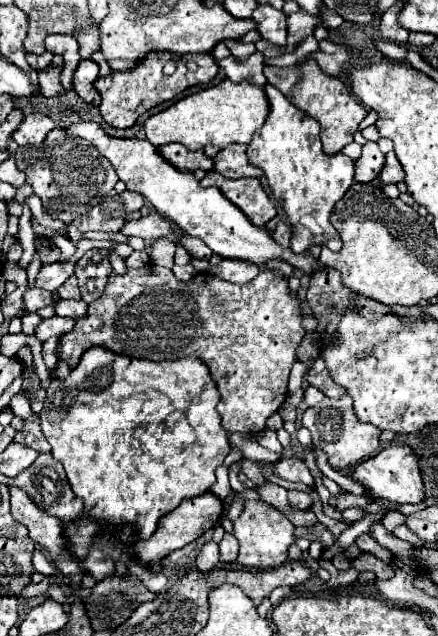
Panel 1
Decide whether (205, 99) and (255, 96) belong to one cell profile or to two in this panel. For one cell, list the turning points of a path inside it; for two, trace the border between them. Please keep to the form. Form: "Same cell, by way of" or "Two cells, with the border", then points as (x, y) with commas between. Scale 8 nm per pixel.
Same cell, by way of (212, 94)

